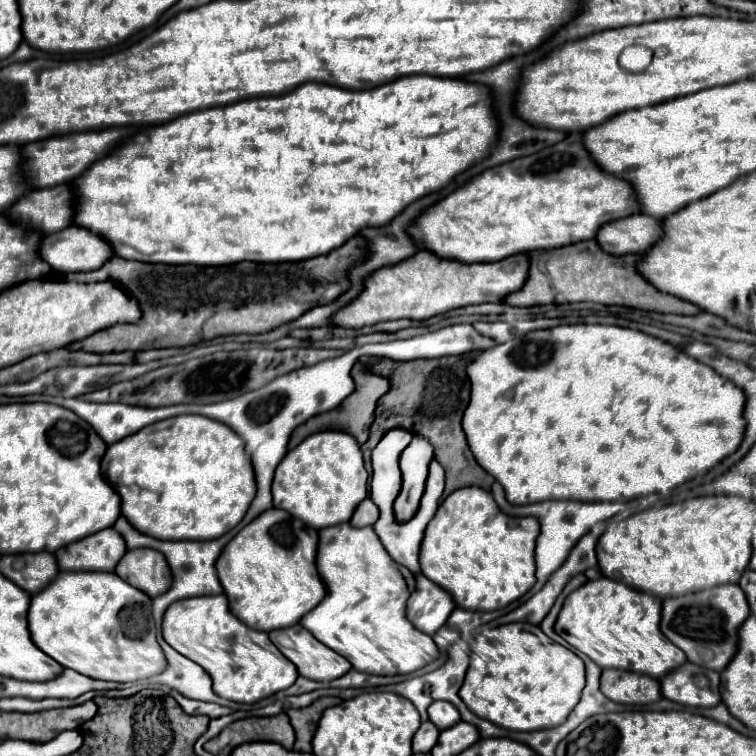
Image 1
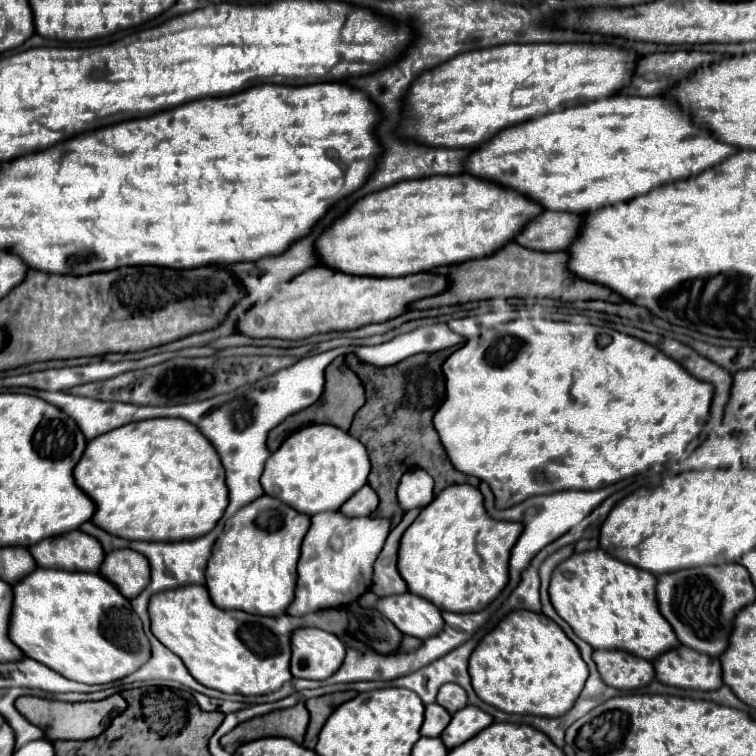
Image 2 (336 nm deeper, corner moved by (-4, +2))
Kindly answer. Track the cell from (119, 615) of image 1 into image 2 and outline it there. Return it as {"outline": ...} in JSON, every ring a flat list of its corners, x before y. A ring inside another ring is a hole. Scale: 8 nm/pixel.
{"outline":[[39,568,13,588,9,638,27,658,83,684,109,684,133,674,151,656,149,640,129,600,91,572]]}

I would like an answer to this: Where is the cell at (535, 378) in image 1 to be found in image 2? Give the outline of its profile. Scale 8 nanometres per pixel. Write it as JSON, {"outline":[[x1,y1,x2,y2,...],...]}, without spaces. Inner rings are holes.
{"outline":[[513,320,505,324,497,324,493,328,485,328,479,338,467,340,459,350,455,350,443,362,445,374,445,402,433,416,433,426,447,450,447,456,455,470,475,476,489,484,495,496,495,508,509,508,537,494,551,494,559,490,597,490,609,484,615,484,623,478,635,476,639,472,649,470,653,464,663,462,667,456,681,452,693,438,697,438,701,426,707,420,711,406,711,386,697,378,691,378,681,364,673,358,665,356,657,346,651,346,639,338,621,334,611,328,591,326,591,324,571,324,571,322,551,322,539,320,539,330,535,320]]}

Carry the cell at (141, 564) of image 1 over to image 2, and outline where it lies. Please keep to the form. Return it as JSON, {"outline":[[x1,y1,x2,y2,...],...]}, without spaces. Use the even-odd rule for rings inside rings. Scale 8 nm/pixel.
{"outline":[[135,550,109,552,97,572,127,598,135,598,149,584,149,562]]}

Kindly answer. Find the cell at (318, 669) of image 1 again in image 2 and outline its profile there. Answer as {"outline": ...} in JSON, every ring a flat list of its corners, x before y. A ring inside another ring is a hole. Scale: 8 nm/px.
{"outline":[[297,628,291,648,291,674,295,678,327,680,345,658,345,644,321,628]]}

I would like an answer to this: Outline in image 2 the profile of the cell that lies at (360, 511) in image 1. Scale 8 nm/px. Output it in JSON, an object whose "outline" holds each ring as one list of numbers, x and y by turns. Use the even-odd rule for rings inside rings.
{"outline":[[365,484,339,510,345,516,371,516,373,510,377,508,377,504,379,504,379,498,377,498,375,490]]}

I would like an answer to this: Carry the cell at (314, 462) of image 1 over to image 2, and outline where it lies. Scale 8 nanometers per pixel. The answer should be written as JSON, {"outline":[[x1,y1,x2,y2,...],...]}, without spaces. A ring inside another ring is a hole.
{"outline":[[311,424,293,432,267,458,261,486,265,494,283,500,307,516,313,516,325,510,339,510,351,494,367,484,369,468,365,446,357,438,331,424]]}

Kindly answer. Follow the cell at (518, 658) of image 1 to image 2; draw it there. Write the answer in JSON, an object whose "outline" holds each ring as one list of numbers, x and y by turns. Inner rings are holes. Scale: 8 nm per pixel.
{"outline":[[513,610,479,640,477,648,469,658,469,676,477,696,503,712,555,718,559,714,565,714,575,704,589,672,587,664,579,654,579,648,567,638,559,624,531,610]]}

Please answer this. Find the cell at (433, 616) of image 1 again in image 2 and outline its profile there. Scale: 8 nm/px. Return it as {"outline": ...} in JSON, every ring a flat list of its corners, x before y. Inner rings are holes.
{"outline":[[367,592,361,598,361,604,367,608,377,608,383,616,387,616,403,634,415,636,419,640,431,638,443,630,441,610,433,606,429,600,405,592,387,598,377,598,373,592]]}

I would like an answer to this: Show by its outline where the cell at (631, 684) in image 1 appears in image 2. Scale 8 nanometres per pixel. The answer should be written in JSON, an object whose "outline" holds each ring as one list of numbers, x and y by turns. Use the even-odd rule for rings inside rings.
{"outline":[[595,650,593,660,607,686,619,690,637,690,647,686,655,678,653,664,645,658,635,658,627,652,617,650]]}

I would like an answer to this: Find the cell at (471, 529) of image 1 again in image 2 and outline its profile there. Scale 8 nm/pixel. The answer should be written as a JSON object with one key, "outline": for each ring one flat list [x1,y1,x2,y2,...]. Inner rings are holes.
{"outline":[[469,484,447,486,403,532,399,574,403,574,409,592,431,600,439,610,479,612,505,588,509,554,521,532,519,522,501,522,487,516,477,488]]}

